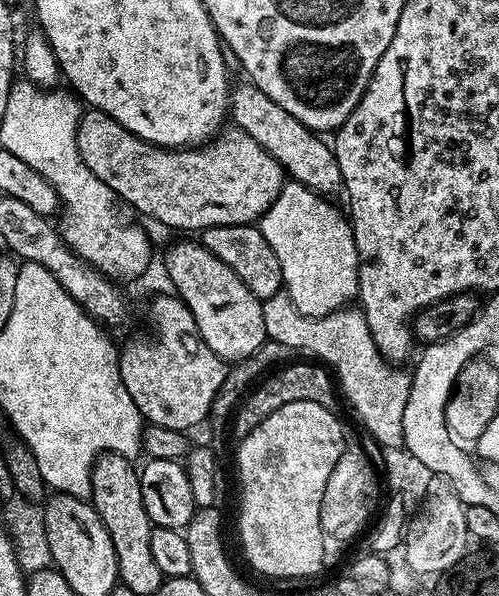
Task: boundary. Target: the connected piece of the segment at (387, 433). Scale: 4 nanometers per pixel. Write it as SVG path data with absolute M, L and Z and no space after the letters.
M281 292L278 295L272 295L266 301L263 301L263 321L266 324L266 332L269 339L276 342L282 342L284 346L290 346L293 352L308 352L324 363L333 372L337 381L338 390L343 401L354 409L355 414L362 422L362 427L379 445L391 450L391 448L401 449L404 443L404 427L402 426L402 417L405 408L409 404L410 386L414 383L411 373L398 369L401 367L392 365L385 360L380 351L377 350L377 344L370 334L370 328L366 323L365 314L356 306L345 306L338 311L331 312L328 315L313 317L303 316L293 306L287 293Z

